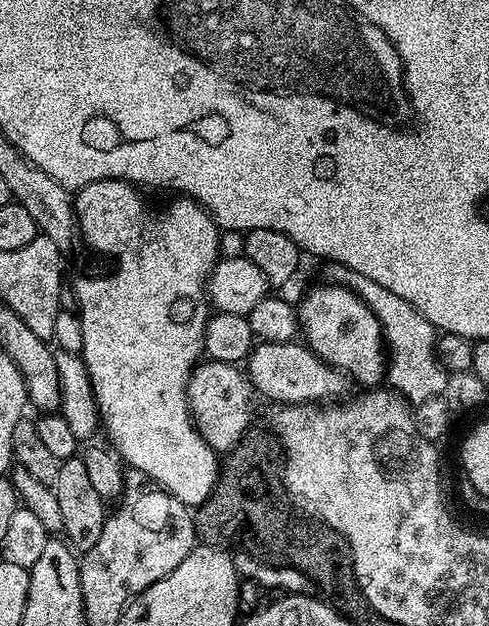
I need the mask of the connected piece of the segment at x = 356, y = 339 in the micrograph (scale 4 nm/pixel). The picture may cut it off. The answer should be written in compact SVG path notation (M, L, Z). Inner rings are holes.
M320 285L313 287L299 302L299 331L304 342L324 363L330 363L350 380L362 383L362 388L373 389L386 378L387 346L375 313L355 292L342 286Z

